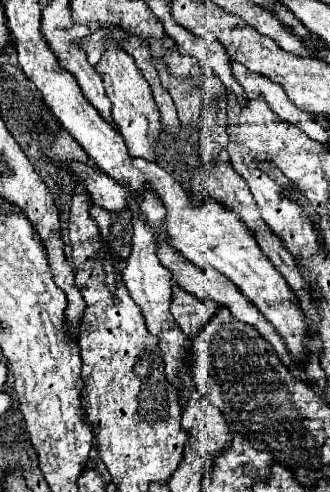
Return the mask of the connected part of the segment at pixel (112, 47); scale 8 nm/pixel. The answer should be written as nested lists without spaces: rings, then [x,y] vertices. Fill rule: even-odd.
[[[104,37],[104,57],[100,57],[98,65],[94,67],[106,87],[106,97],[112,103],[112,121],[116,123],[120,135],[124,137],[124,143],[128,147],[128,153],[132,157],[144,157],[154,161],[156,141],[160,133],[160,111],[152,99],[152,91],[148,81],[144,79],[142,71],[136,69],[136,63],[132,55],[128,55],[124,49],[120,49],[110,37]]]

